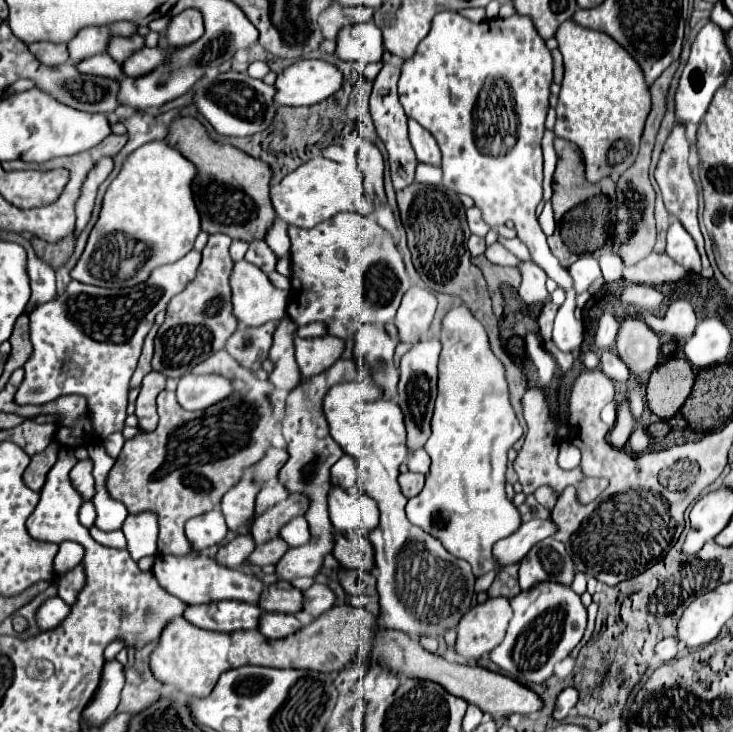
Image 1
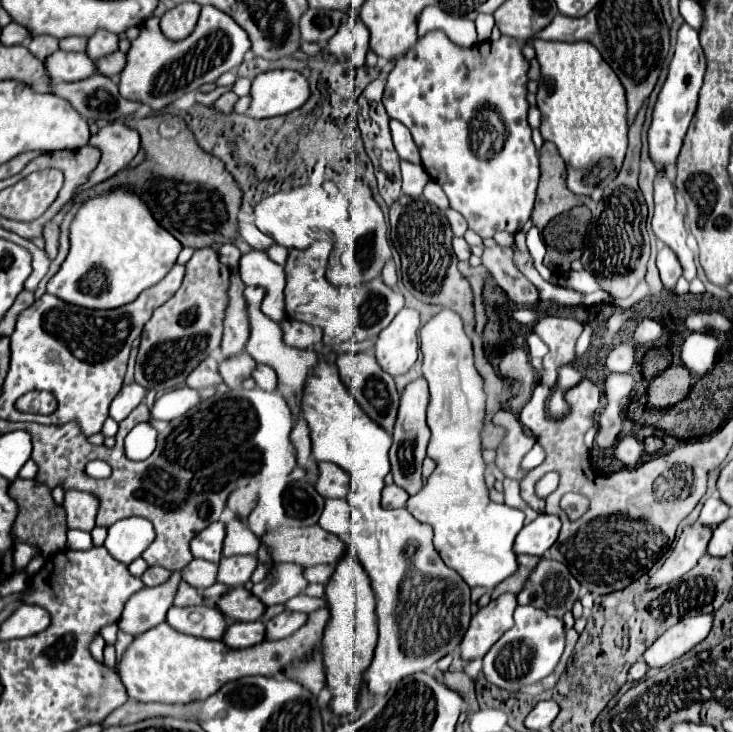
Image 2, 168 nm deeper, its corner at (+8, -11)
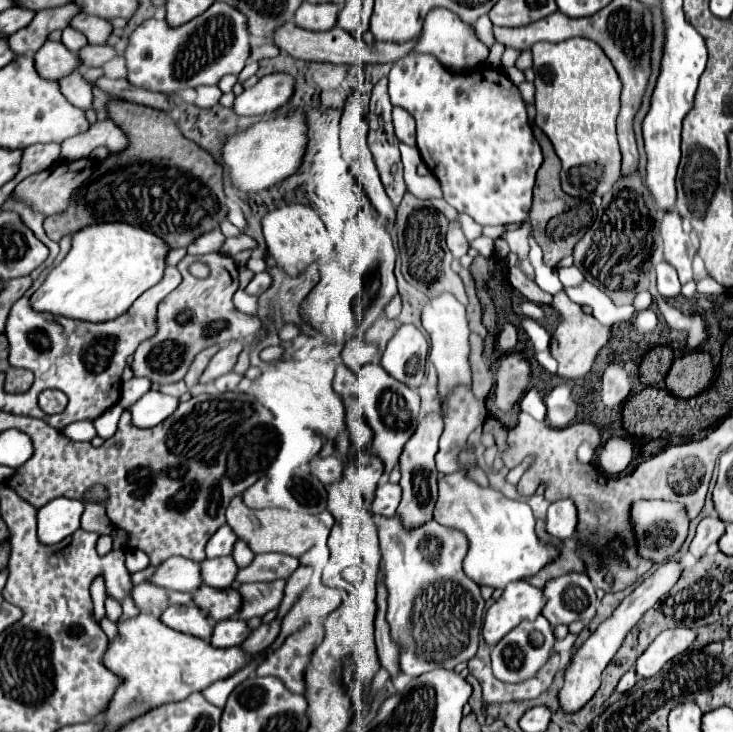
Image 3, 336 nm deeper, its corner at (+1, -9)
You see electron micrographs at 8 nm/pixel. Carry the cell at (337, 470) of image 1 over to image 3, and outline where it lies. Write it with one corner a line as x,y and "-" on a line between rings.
339,456
315,458
315,460
313,460
313,468
311,468
311,472
313,472
325,486
339,482
339,480
343,478
343,470
345,470
345,466
343,466
343,462
341,462

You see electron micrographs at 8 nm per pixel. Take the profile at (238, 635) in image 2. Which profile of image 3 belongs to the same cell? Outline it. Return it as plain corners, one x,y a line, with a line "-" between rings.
231,618
227,622
217,622
213,636
211,636
211,644
217,648
241,646
251,636
251,632
253,630
247,626
247,620
243,618

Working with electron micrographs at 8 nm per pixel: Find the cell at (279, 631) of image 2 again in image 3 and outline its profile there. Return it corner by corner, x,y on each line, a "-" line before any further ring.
273,620
269,624
261,624
251,638
247,638
247,644
241,644
243,650
247,650
249,654
257,654
261,650
265,650
267,646
271,646
275,642
275,638
281,632
281,620

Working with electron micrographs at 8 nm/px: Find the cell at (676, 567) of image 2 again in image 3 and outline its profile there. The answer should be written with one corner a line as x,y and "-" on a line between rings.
667,560
665,564
657,566
655,572
645,578
621,604
619,608
613,612
613,616
609,620
605,620
591,636
589,640
577,650
577,654
573,656
571,660
571,666
567,668
565,672
565,684
559,692
559,700
561,700
561,706
565,708
565,712
575,712
579,710
581,706
585,706
585,702
591,700
591,696
597,692
599,688
599,682
601,682
601,672
605,670
605,666
611,662
611,658
615,656
615,652
619,650
625,634
639,622
639,618
651,608
655,606
673,586
675,582
679,580
681,576
681,566
679,566
679,560

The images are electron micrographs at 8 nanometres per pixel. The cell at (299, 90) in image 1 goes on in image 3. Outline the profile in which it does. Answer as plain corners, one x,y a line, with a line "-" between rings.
285,72
263,76
253,88
235,98
233,110
241,116
263,116
285,106
295,92
295,78

